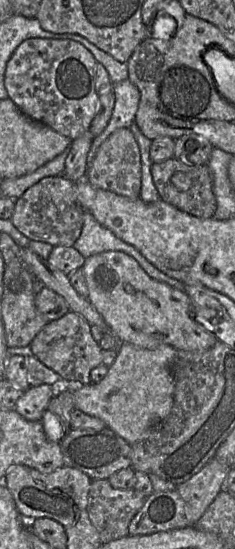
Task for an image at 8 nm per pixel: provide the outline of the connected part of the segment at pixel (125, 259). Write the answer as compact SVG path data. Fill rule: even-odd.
M122 251L94 254L85 259L82 270L87 282L88 300L103 317L112 335L121 342L144 349L154 349L166 344L185 351L205 351L217 342L218 339L197 321L193 303L187 294L151 278L130 255Z

